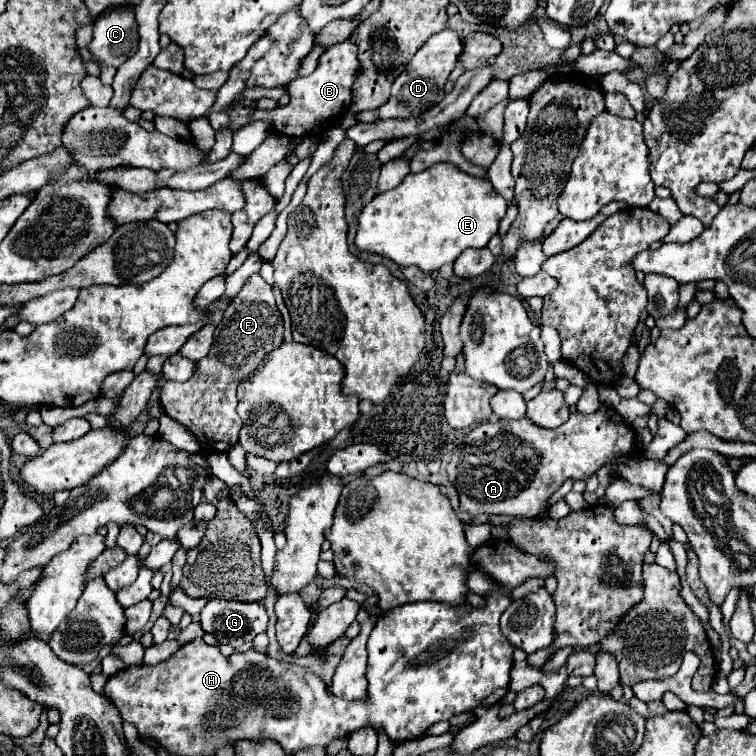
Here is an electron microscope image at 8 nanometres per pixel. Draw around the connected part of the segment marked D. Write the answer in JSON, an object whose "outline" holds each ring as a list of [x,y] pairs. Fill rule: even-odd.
{"outline":[[[445,28],[439,34],[433,34],[415,54],[415,58],[407,64],[407,70],[393,82],[391,88],[391,98],[389,102],[385,102],[381,108],[377,108],[375,112],[379,114],[379,118],[409,118],[409,116],[417,116],[429,108],[433,108],[439,100],[443,100],[445,92],[445,82],[451,74],[451,70],[457,64],[457,56],[461,54],[461,38],[457,36],[457,32]]]}

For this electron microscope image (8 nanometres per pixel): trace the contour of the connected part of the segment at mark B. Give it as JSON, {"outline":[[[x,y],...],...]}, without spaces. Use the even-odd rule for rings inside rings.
{"outline":[[[351,40],[327,48],[319,58],[315,72],[311,72],[309,76],[299,76],[289,84],[287,90],[291,102],[287,106],[277,106],[273,110],[257,110],[251,106],[251,122],[265,120],[271,124],[273,130],[285,130],[285,136],[289,138],[303,138],[307,134],[315,134],[317,128],[325,128],[329,122],[349,110],[351,86],[357,76],[357,68],[361,68],[361,62],[357,60],[357,46]]]}

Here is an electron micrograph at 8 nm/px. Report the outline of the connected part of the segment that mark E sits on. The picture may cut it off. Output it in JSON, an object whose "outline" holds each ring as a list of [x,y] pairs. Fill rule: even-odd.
{"outline":[[[433,164],[419,174],[407,174],[405,180],[391,192],[377,194],[361,212],[355,244],[359,250],[389,256],[399,266],[419,266],[431,274],[443,264],[453,264],[467,248],[485,248],[491,236],[497,234],[499,222],[505,216],[507,202],[489,184],[487,178],[475,178],[465,174],[453,164]]]}

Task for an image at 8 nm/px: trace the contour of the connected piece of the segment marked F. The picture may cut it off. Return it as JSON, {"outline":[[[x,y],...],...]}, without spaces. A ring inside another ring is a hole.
{"outline":[[[255,272],[245,282],[241,292],[233,298],[229,308],[225,310],[223,322],[215,330],[215,340],[213,340],[211,352],[203,360],[197,362],[197,372],[187,382],[165,382],[163,384],[159,400],[161,400],[165,414],[171,416],[173,420],[177,420],[179,424],[183,424],[187,430],[191,430],[195,434],[197,442],[201,444],[201,450],[207,450],[207,452],[227,452],[227,450],[231,450],[231,446],[237,444],[237,434],[241,430],[241,418],[237,414],[235,388],[245,376],[249,376],[253,372],[253,368],[259,366],[259,362],[263,360],[265,354],[273,352],[281,344],[283,344],[283,322],[281,322],[281,314],[275,306],[273,290],[261,278],[261,274]]]}

